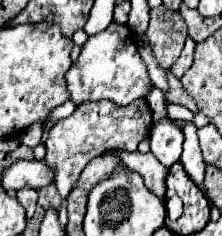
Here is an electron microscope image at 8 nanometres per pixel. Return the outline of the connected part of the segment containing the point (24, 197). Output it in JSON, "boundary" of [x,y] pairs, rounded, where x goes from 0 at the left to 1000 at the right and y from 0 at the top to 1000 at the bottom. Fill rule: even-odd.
{"boundary":[[[95,801],[95,809],[77,809],[77,843],[113,877],[122,919],[149,919],[149,894],[167,869],[167,809],[158,801]]]}

